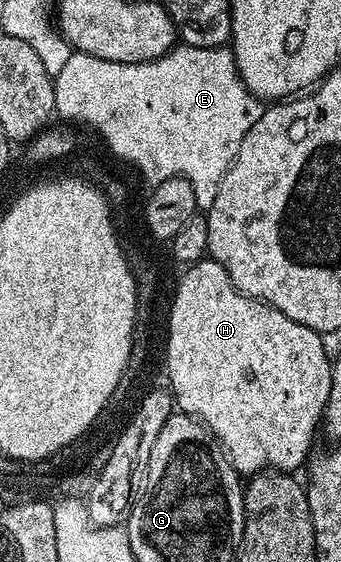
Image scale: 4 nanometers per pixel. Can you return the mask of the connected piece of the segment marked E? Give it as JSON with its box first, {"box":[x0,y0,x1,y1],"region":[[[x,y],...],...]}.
{"box":[53,43,265,211],"region":[[[184,43],[176,44],[171,52],[163,57],[158,57],[145,63],[113,63],[109,59],[97,59],[88,53],[72,51],[69,59],[66,60],[65,67],[61,72],[53,77],[55,87],[55,113],[63,116],[67,121],[76,121],[79,125],[88,125],[91,129],[99,132],[99,137],[116,153],[120,162],[132,165],[145,180],[151,181],[152,186],[160,185],[165,179],[170,177],[183,177],[193,187],[195,196],[195,208],[199,211],[205,211],[213,207],[213,199],[217,199],[217,187],[221,179],[227,174],[227,169],[235,162],[237,151],[241,147],[241,139],[249,135],[249,127],[261,119],[265,105],[255,94],[250,93],[241,79],[241,75],[235,66],[235,54],[230,48],[213,46],[189,46]]]}

